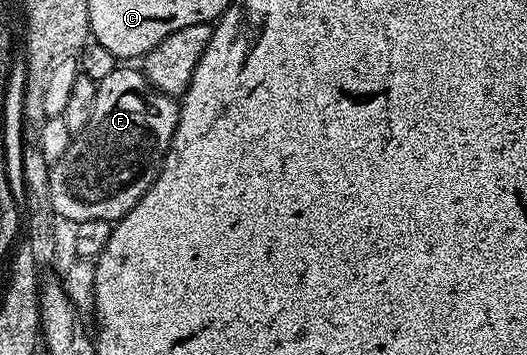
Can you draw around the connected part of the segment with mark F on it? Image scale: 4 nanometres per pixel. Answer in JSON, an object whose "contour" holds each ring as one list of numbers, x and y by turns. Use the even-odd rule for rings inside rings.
{"contour":[[112,70,99,79,94,100,94,112,83,132,75,135,66,152,49,169,49,194,52,213,76,222,106,221,115,224,127,216,130,208,142,200,142,196,160,175,160,165,168,149,180,119,177,99,155,90,143,73,136,70]]}

